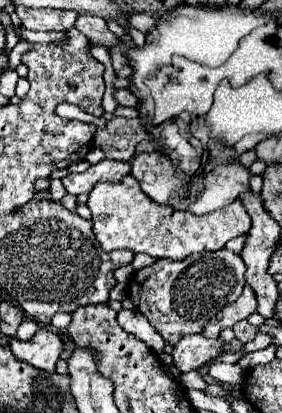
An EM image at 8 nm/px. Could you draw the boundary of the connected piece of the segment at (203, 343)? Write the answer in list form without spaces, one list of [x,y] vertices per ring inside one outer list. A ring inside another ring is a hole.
[[[196,333],[178,341],[174,345],[172,357],[174,357],[174,365],[180,371],[190,371],[190,369],[202,367],[204,363],[208,363],[221,353],[235,352],[242,346],[243,344],[238,339],[234,339],[231,343],[224,343],[222,337],[210,339],[210,337],[204,337],[202,333]]]

